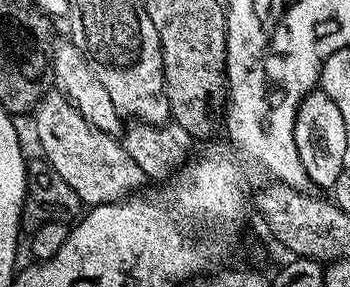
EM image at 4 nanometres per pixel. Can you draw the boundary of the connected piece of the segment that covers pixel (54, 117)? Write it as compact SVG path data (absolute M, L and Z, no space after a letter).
M50 92L42 107L34 111L36 134L45 154L45 161L78 194L81 203L89 207L115 204L137 191L144 182L138 162L111 133L93 127L76 105L64 102L60 94Z

